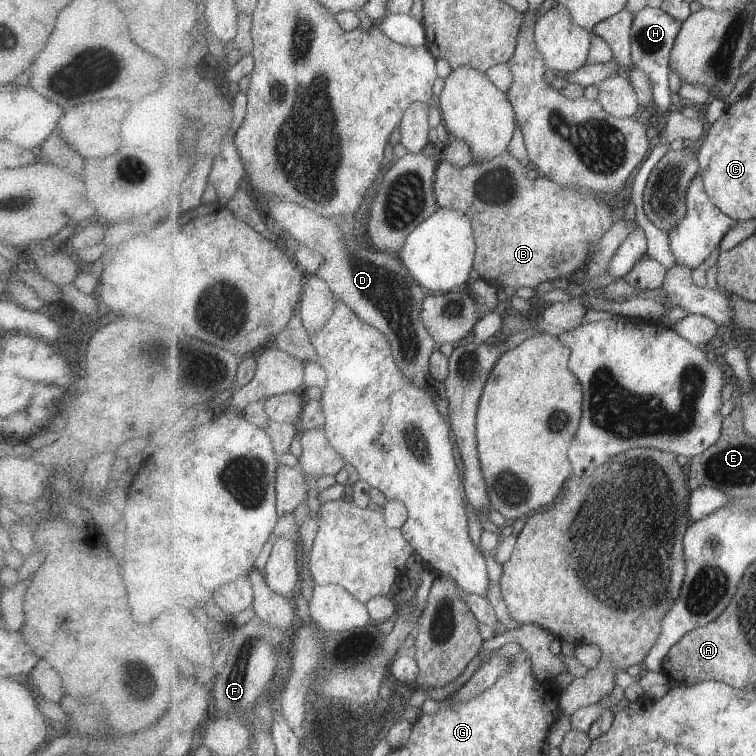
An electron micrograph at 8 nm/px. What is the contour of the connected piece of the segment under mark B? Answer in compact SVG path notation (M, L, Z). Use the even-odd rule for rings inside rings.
M505 151L487 162L475 162L471 166L457 168L449 160L440 161L435 177L435 194L441 209L463 210L473 222L477 252L474 269L479 277L498 288L537 288L541 282L571 278L583 268L590 252L604 240L605 232L613 226L613 199L603 198L589 188L569 188L547 176L535 180L527 178L529 167L519 163L512 153Z

